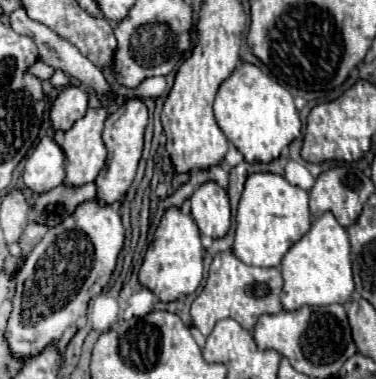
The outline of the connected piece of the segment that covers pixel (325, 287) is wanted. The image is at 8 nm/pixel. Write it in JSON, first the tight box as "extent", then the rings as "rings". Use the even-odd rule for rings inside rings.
{"extent":[281,212,355,310],"rings":[[[325,212],[321,218],[313,220],[309,232],[289,248],[281,260],[281,274],[285,280],[281,304],[285,310],[297,310],[303,304],[345,304],[351,298],[355,284],[351,276],[349,236],[331,212]]]}

